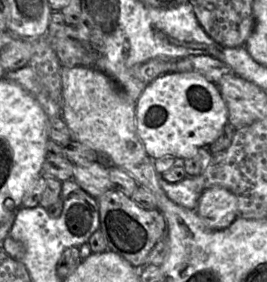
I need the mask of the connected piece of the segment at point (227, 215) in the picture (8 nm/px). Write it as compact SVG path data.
M213 186L203 191L196 212L208 229L223 230L238 218L238 200L228 189Z

